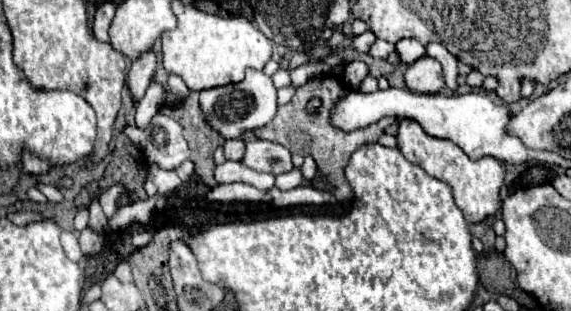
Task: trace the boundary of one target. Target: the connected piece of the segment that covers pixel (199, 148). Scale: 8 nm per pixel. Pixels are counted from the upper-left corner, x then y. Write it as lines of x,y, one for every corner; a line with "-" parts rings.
191,91
183,105
161,107
161,113
175,117
185,127
185,139
191,147
191,161
195,165
195,173
205,185
213,187
213,171
217,167
213,161
213,149
219,147
221,135
213,127
207,127
199,107
199,93

